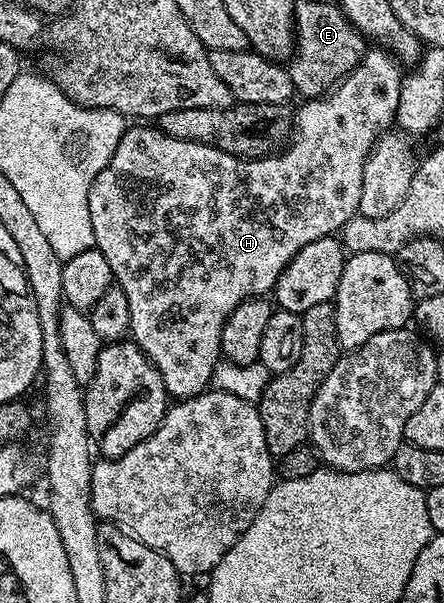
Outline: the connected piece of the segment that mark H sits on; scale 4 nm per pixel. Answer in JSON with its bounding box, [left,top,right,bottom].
[89,49,402,399]

